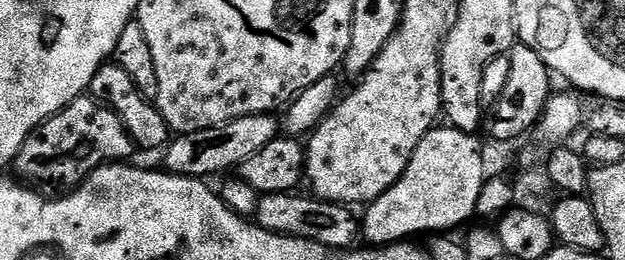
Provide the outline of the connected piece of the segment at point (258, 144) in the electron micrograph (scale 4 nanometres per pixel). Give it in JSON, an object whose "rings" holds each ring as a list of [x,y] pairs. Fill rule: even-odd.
{"rings":[[[276,114],[244,115],[218,127],[177,135],[164,148],[163,167],[170,175],[190,175],[193,179],[205,179],[210,177],[209,175],[219,174],[220,171],[229,171],[232,167],[233,170],[240,168],[241,163],[247,161],[247,157],[255,157],[259,149],[271,145],[271,141],[278,138],[278,135],[279,119]]]}

